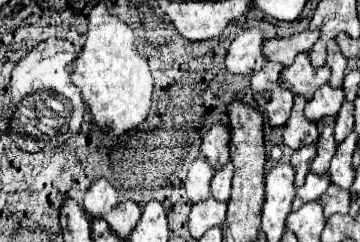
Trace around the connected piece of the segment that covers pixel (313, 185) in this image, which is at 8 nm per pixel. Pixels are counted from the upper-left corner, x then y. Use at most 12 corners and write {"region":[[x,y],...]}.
{"region":[[306,175],[292,207],[318,199],[330,185],[330,175]]}

